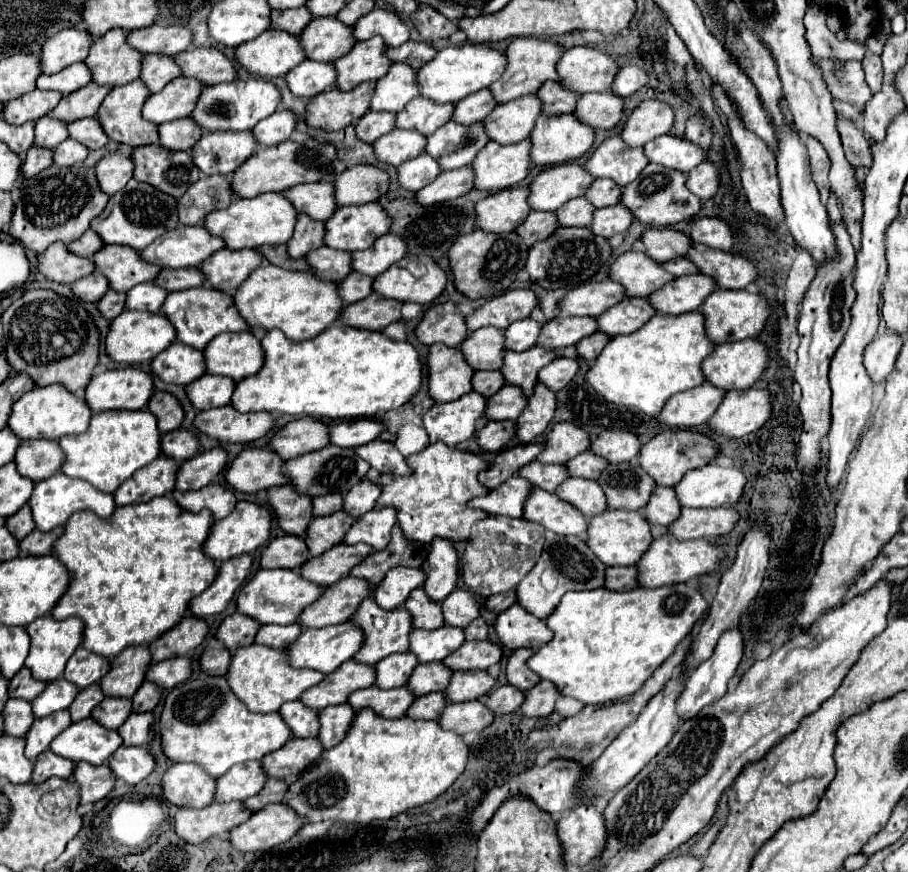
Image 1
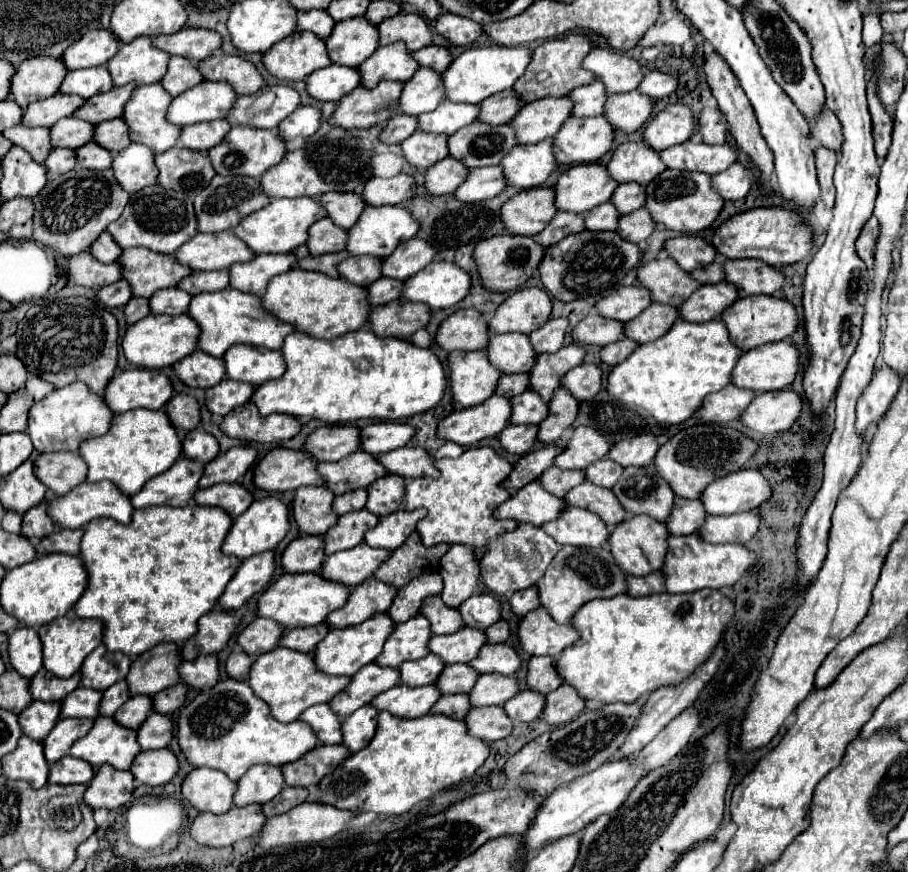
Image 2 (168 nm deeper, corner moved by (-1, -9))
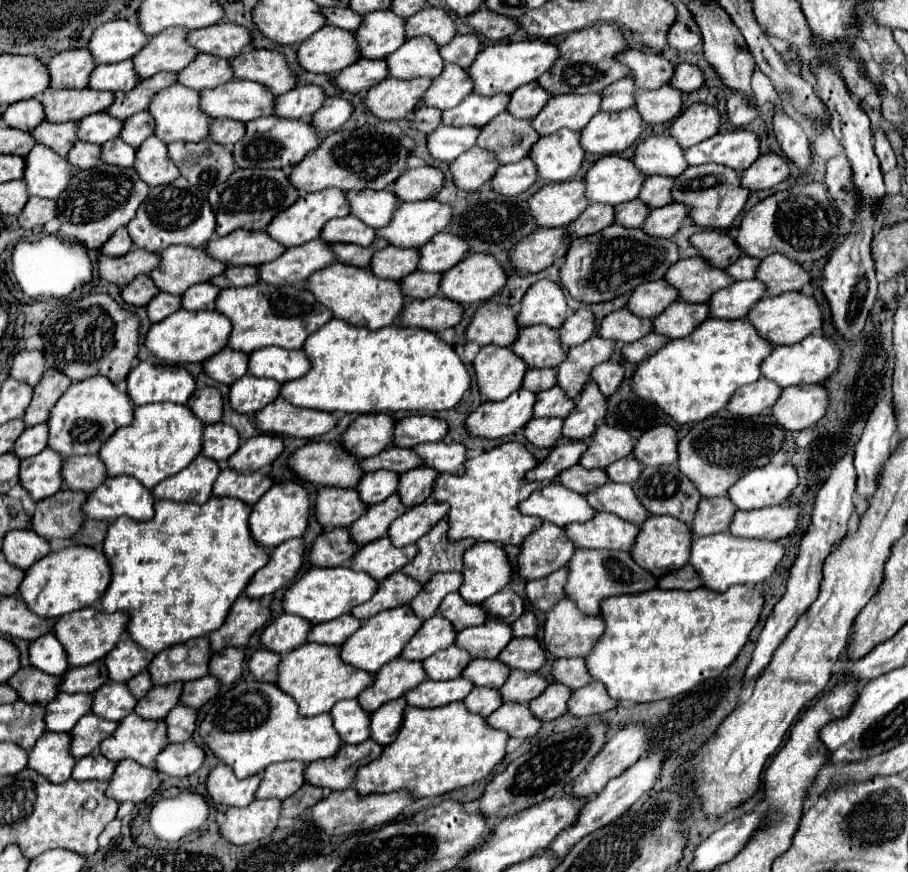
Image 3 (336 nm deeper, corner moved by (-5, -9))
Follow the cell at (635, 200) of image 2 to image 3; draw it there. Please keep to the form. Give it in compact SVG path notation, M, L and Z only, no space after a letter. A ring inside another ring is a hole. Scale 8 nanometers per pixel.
M649 176L643 182L643 188L639 192L639 200L645 204L651 204L651 208L659 208L671 202L671 188L673 178L669 176Z

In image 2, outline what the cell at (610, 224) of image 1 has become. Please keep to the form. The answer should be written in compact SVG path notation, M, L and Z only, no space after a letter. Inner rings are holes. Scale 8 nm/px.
M639 208L637 212L631 212L627 216L623 216L623 220L619 220L619 234L625 240L631 240L635 244L641 244L649 238L649 234L655 230L657 222L651 218L647 208Z

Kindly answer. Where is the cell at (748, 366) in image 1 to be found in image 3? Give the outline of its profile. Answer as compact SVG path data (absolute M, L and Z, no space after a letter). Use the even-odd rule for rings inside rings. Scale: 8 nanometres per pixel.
M811 334L793 346L773 346L771 356L767 356L767 360L763 360L761 376L779 384L781 388L795 386L795 384L817 384L817 382L829 378L829 374L837 370L837 364L839 364L839 350L833 344L833 340Z

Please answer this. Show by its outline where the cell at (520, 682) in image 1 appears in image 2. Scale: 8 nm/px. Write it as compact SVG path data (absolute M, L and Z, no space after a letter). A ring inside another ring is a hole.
M535 656L529 660L529 672L527 672L527 684L531 690L537 690L541 694L553 692L563 684L563 678L557 674L555 660L551 656Z

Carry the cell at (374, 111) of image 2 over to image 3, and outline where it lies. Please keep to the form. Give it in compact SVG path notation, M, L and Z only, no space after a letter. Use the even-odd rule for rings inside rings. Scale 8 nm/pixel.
M385 78L365 92L363 106L371 116L379 120L401 120L419 106L421 96L429 84L431 80L427 78Z

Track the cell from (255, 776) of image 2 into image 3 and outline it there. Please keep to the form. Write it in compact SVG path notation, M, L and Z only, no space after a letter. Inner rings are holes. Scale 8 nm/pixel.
M299 760L269 764L261 776L261 784L255 792L255 798L277 798L277 800L289 798L301 788L305 766L307 764Z

